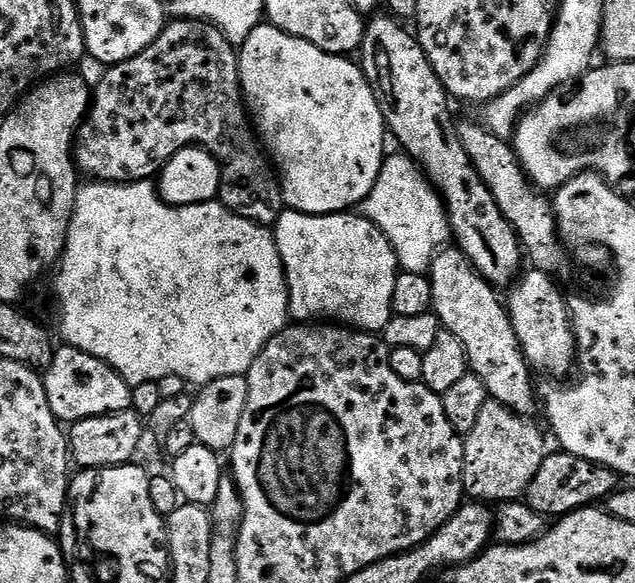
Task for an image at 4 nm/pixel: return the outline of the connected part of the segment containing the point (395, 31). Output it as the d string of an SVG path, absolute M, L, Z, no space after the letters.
M381 18L368 20L359 56L367 81L377 95L388 134L397 138L401 146L398 148L420 166L444 199L452 238L455 243L457 239L456 246L469 258L469 264L494 288L508 288L523 271L523 248L517 234L479 177L471 157L467 157L458 120L453 120L449 108L451 97L435 77L435 69L431 69L420 43L400 27L396 18Z

